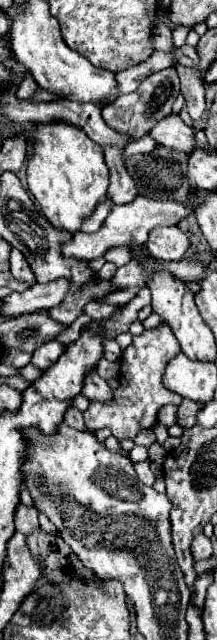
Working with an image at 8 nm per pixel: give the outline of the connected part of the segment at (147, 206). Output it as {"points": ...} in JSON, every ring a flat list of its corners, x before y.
{"points":[[137,196,135,202,123,204,123,206,113,206,111,214,107,216,107,220,103,222,103,226,95,232,95,234,73,234,71,240,61,244,61,254,63,258,75,258,75,260,95,260,105,256,111,248,117,246,131,246,131,244,145,244,149,230,157,228,157,226,173,226,179,224,183,218,187,218,187,214,191,212,191,202,187,204,179,204,179,202,163,202,163,200,151,200,145,196]]}

